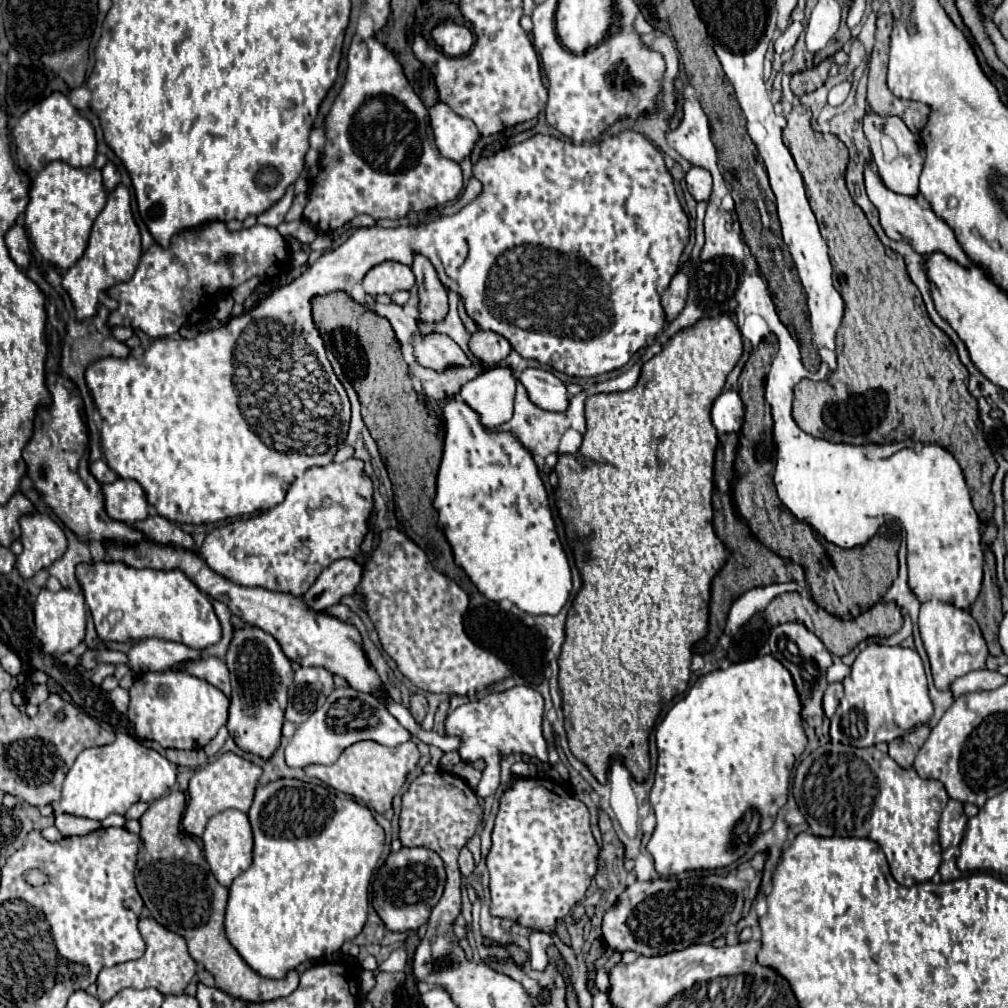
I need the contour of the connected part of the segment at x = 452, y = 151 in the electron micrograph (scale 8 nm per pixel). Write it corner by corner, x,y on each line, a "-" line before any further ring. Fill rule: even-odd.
437,101
429,109
429,117
439,153
457,163
469,157
475,141
479,139
475,123
455,115
455,111
451,111
451,107
447,107
443,101

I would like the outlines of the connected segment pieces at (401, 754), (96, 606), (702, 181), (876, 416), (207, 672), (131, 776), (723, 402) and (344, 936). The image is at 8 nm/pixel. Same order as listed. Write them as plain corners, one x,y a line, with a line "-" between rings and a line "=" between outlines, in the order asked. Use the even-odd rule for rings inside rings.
359,741
347,747
333,765
307,765
305,773
309,777
321,779
323,783
331,785
341,793
361,799
373,811
385,813
387,809
391,809
393,797
399,793
407,775
415,769
417,761
419,761
419,751
413,741
401,743
397,747
385,747
375,741
=
79,563
75,567
77,581
83,589
85,595
85,605
91,611
95,629
99,639
103,641
137,641
137,639
167,639
167,641
177,641
185,643
193,649
205,649
209,645
215,645
221,639
221,625
219,619
213,611
213,605
207,595
203,595
197,585
193,585
183,571
173,569
173,571
155,571
155,569
133,569
133,567
123,567
123,563
=
691,167
691,171
685,175
685,181
687,181
687,189
695,201
709,201
713,183
711,183
711,175
705,169
=
795,105
793,111
787,115
787,127
783,129
783,143
791,151
797,163
797,169
803,175
809,203
819,219
821,235
829,245
833,279
835,279
837,291
841,293
845,301
845,315
836,334
837,369
831,372
825,381
801,379
795,385
793,419
805,433
813,437
823,437
835,443
883,445
891,441
903,441
909,437
921,443
941,443
959,461
971,491
973,505
979,507
977,513
985,521
993,513
991,511
993,507
991,479
997,471
997,463
993,459
993,453
989,451
989,445
983,439
983,427
979,421
979,409
977,409
975,397
967,389
969,371
961,363
950,338
941,329
937,329
927,317
925,303
919,295
919,289
911,283
907,275
903,257
899,253
893,253
891,249
887,255
885,245
881,245
863,209
853,203
845,187
847,147
835,135
825,139
825,135
813,131
811,109
797,109
797,107
799,105
-
839,383
843,383
843,391
847,391
847,399
841,399
841,393
837,393
=
203,657
201,661
195,661
195,663
189,663
187,673
199,677
199,679
205,679
209,681
211,685
215,685
219,691
223,691
229,699
231,699
231,679
229,679
229,671
227,671
227,665
217,659
217,657
=
119,733
117,739
103,747
83,749
69,773
65,775
63,795
59,801
59,809
69,815
87,817
103,821
111,813
121,813
137,803
137,801
155,801
167,793
169,787
175,785
177,765
167,761
155,749
139,745
125,733
=
723,391
711,409
711,419
717,433
739,431
743,425
743,401
735,391
=
277,779
267,785
259,785
255,791
255,799
251,809
247,811
251,827
253,827
253,837
255,837
255,849
253,849
253,865
241,873
233,885
229,887
229,901
227,901
227,915
225,915
225,933
231,945
239,951
239,955
245,959
245,963
259,975
269,977
269,979
281,979
285,977
287,971
295,969
299,963
309,961
309,959
323,959
335,951
341,949
345,941
355,939
365,921
367,921
367,907
369,907
369,881
373,875
373,869
377,867
377,861
381,857
381,847
385,843
385,831
383,827
375,821
373,813
365,807
359,805
357,801
349,797
337,795
333,789
323,787
323,785
313,785
313,783
303,783
299,779

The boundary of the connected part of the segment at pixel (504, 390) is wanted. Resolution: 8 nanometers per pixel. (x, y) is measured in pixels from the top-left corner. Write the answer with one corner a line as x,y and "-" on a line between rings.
483,365
483,371
465,383
459,397
473,407
487,429
495,429
511,419
515,397
515,375
507,365

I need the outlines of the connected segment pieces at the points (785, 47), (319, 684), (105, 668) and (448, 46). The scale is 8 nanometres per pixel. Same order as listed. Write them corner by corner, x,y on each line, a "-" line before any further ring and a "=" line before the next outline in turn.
787,27
785,33
781,33
781,35
777,37
777,41
775,41
775,51
777,51
779,55
781,55
783,51
789,51
789,49
795,45
799,33
801,33
801,27
797,27
795,31
791,31
791,27
=
299,667
293,685
289,687
289,701
285,719
299,725
319,709
333,691
333,675
323,667
=
101,663
101,665
97,665
95,675
93,675
93,683
95,683
95,685
101,685
101,681
103,681
107,675
113,675
113,673
115,673
115,665
111,665
111,663
=
441,21
429,31
429,39
447,55
465,55
471,51
475,37
469,27
455,21

